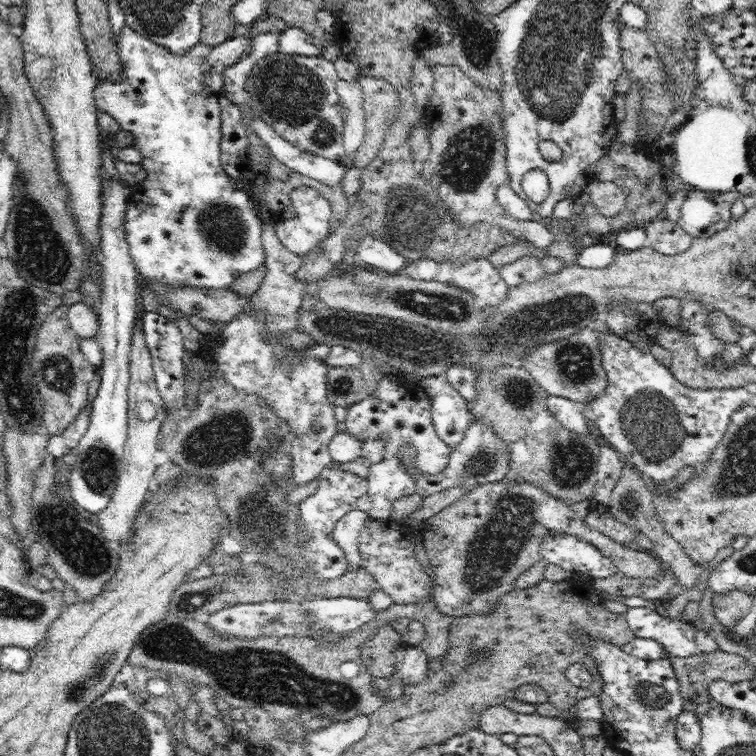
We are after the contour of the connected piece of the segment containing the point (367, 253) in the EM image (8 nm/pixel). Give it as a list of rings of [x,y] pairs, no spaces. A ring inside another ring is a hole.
[[[376,235],[366,236],[360,242],[357,254],[364,261],[364,266],[378,268],[378,270],[390,274],[401,272],[402,268],[408,263],[388,243],[382,241]]]

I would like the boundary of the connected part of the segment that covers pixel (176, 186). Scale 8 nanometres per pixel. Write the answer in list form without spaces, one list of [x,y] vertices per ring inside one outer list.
[[[124,25],[117,45],[124,65],[124,78],[120,82],[110,80],[107,87],[96,88],[95,103],[112,116],[122,130],[133,134],[133,147],[140,151],[141,164],[148,174],[141,186],[131,189],[124,216],[132,263],[137,267],[141,281],[159,282],[170,288],[229,288],[240,274],[256,270],[265,263],[261,238],[263,221],[251,202],[248,188],[240,188],[237,180],[224,171],[220,160],[220,100],[224,72],[252,52],[250,37],[232,37],[212,47],[200,42],[188,54],[178,56]]]

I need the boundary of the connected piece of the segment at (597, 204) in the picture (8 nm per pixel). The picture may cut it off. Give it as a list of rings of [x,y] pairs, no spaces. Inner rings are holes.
[[[615,180],[606,183],[591,182],[585,198],[606,218],[619,214],[626,206],[626,195],[615,184]]]

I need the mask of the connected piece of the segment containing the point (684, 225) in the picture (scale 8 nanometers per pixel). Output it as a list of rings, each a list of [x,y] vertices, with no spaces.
[[[678,190],[674,198],[666,204],[666,217],[678,224],[692,238],[709,238],[718,231],[725,230],[733,221],[731,209],[744,195],[736,192],[700,192],[700,190]]]

